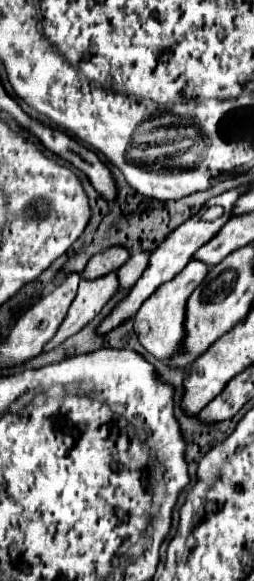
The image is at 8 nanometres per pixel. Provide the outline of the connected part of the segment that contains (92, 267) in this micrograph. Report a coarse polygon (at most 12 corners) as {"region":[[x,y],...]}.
{"region":[[113,245],[95,253],[83,277],[117,271],[129,259],[129,249]]}

